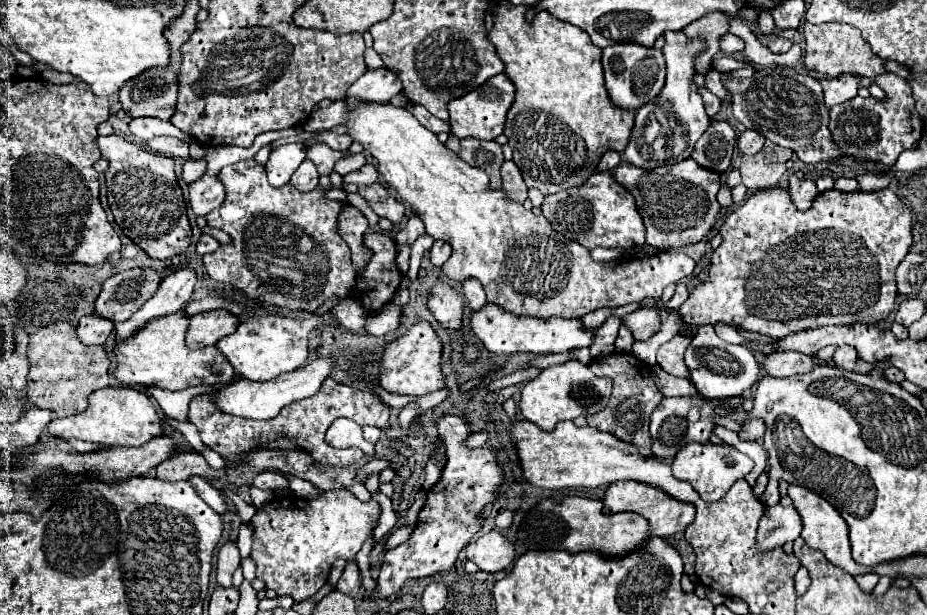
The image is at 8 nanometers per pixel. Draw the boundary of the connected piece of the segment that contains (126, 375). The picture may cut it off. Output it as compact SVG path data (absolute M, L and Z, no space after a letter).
M185 310L163 320L151 320L151 324L141 328L135 336L131 336L131 340L115 346L113 354L117 358L117 368L113 376L127 386L157 386L163 390L183 390L187 386L199 384L231 384L235 380L235 368L229 364L229 360L215 346L201 350L187 348L187 328L189 316Z

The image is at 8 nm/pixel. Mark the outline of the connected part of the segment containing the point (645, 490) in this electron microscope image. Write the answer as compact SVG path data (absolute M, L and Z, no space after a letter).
M621 480L607 488L603 496L603 512L615 514L615 512L637 512L643 518L647 518L651 526L651 534L659 538L667 538L675 532L683 532L693 520L695 520L695 506L683 504L679 500L671 500L665 492L659 492L655 488L649 488L649 484L635 484L633 480Z

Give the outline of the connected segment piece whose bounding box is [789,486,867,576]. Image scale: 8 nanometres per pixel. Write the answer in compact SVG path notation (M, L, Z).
M789 486L789 498L793 500L793 506L797 508L797 512L801 514L803 518L803 532L801 536L805 538L805 542L809 544L809 548L813 550L819 550L825 554L825 558L843 568L845 572L849 572L851 576L857 576L857 574L865 574L867 568L855 564L855 560L851 558L851 546L849 546L849 530L847 530L847 524L845 520L841 518L841 514L821 496L817 496L815 492L803 488L803 486Z

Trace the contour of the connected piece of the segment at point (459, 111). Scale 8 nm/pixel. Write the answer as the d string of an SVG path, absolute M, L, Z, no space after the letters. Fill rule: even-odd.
M501 72L487 80L485 86L479 86L477 90L469 92L467 96L453 100L449 104L449 114L451 114L451 132L457 138L479 138L479 140L495 140L499 134L503 134L505 128L505 118L515 100L515 86L513 82Z

